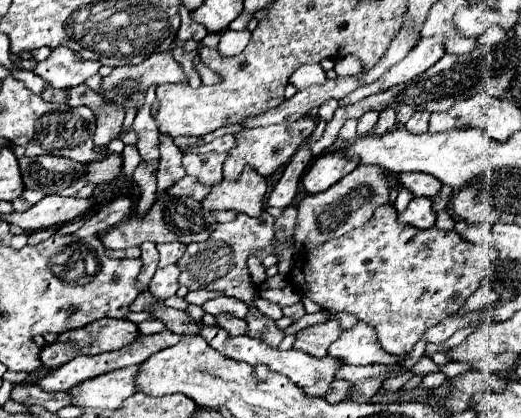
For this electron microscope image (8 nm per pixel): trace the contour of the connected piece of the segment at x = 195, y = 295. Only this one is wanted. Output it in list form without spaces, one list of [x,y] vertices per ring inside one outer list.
[[[199,289],[199,291],[189,291],[187,295],[185,295],[185,301],[187,303],[193,303],[193,305],[203,305],[203,303],[207,303],[209,299],[215,299],[215,297],[219,297],[219,295],[225,295],[225,293],[219,293],[219,291],[207,291],[207,289]]]

